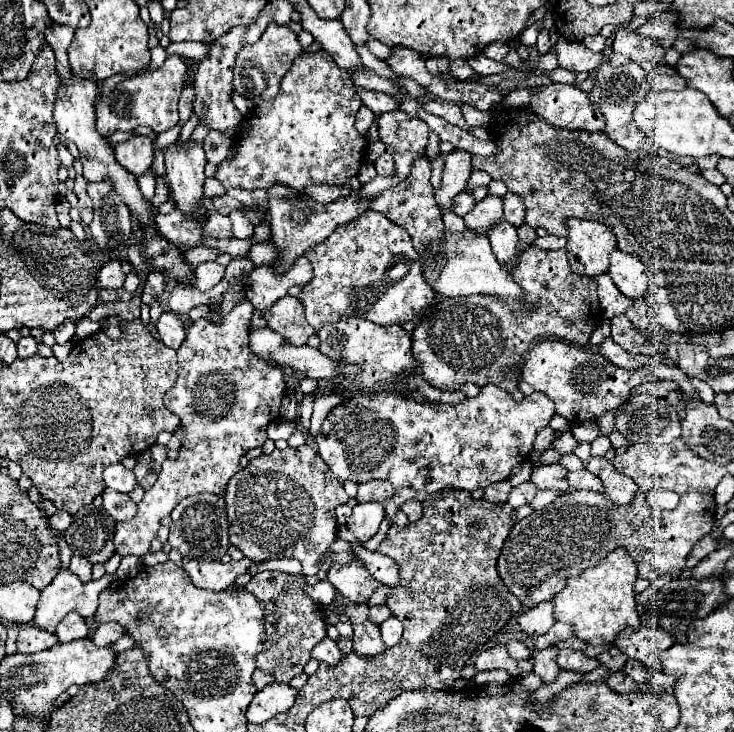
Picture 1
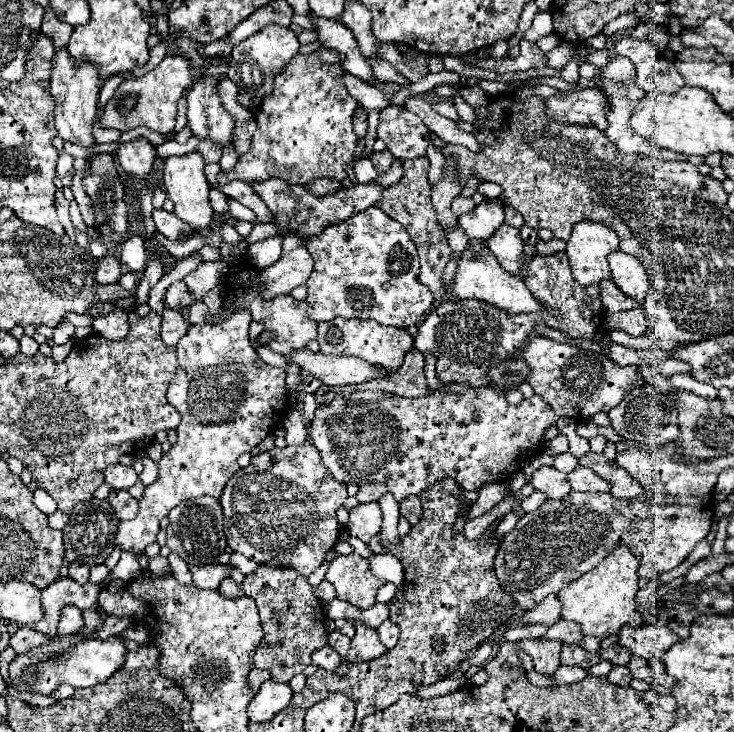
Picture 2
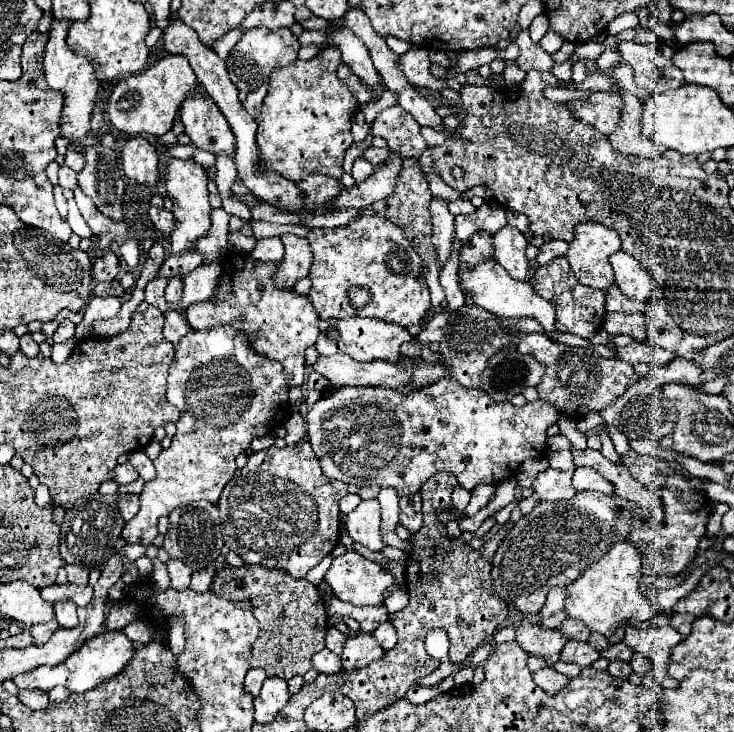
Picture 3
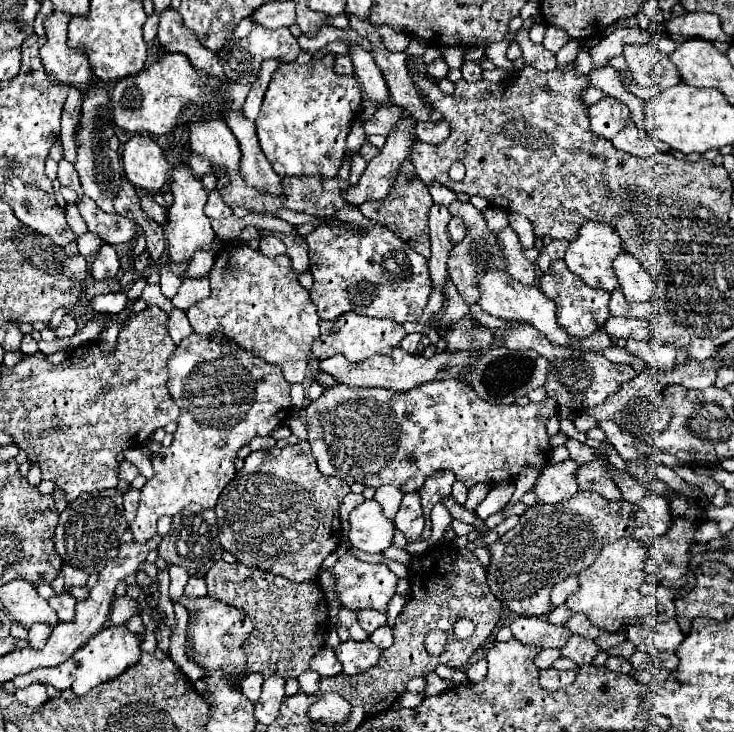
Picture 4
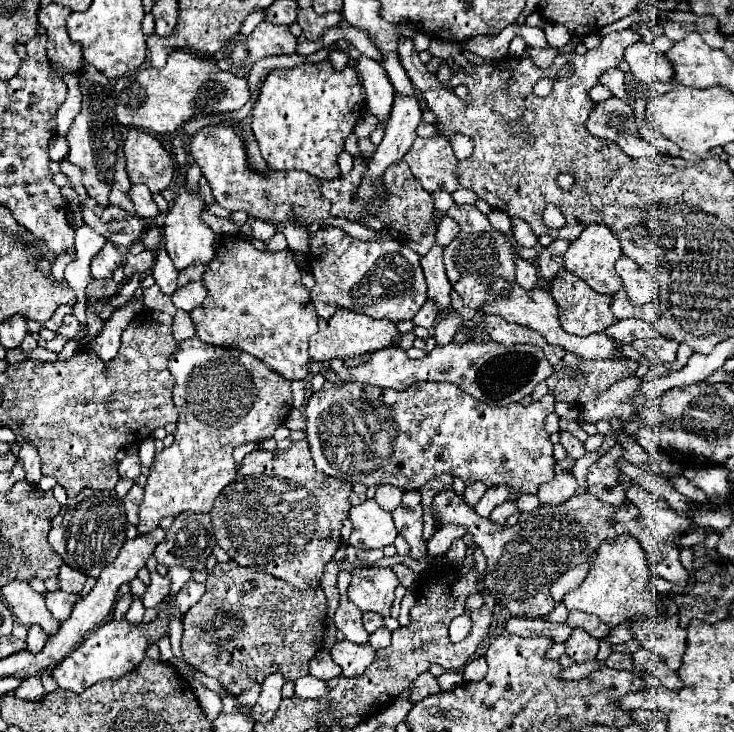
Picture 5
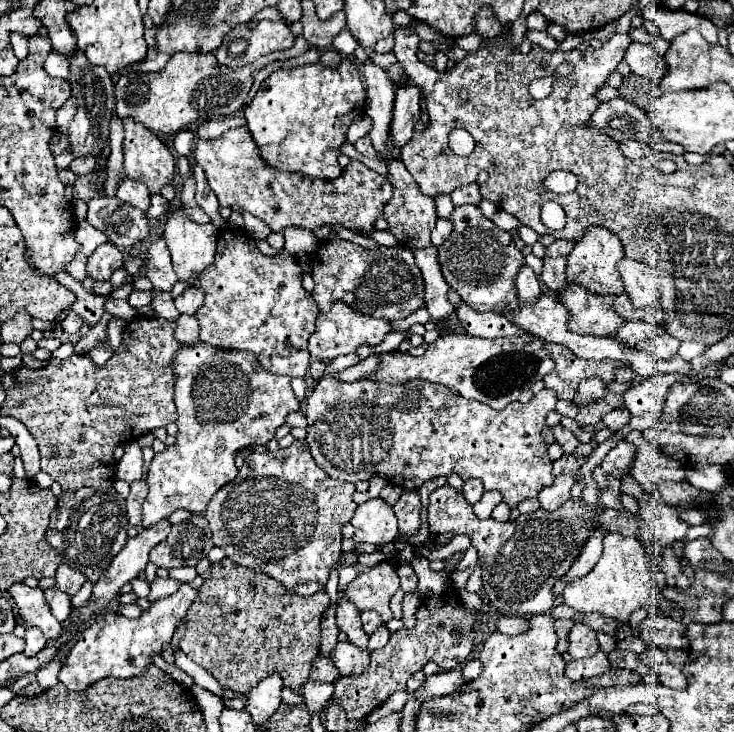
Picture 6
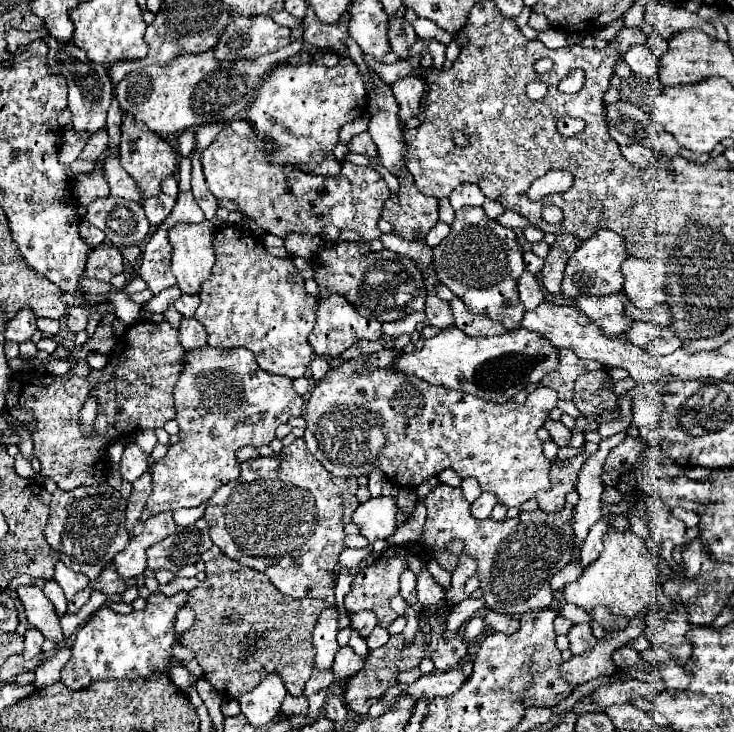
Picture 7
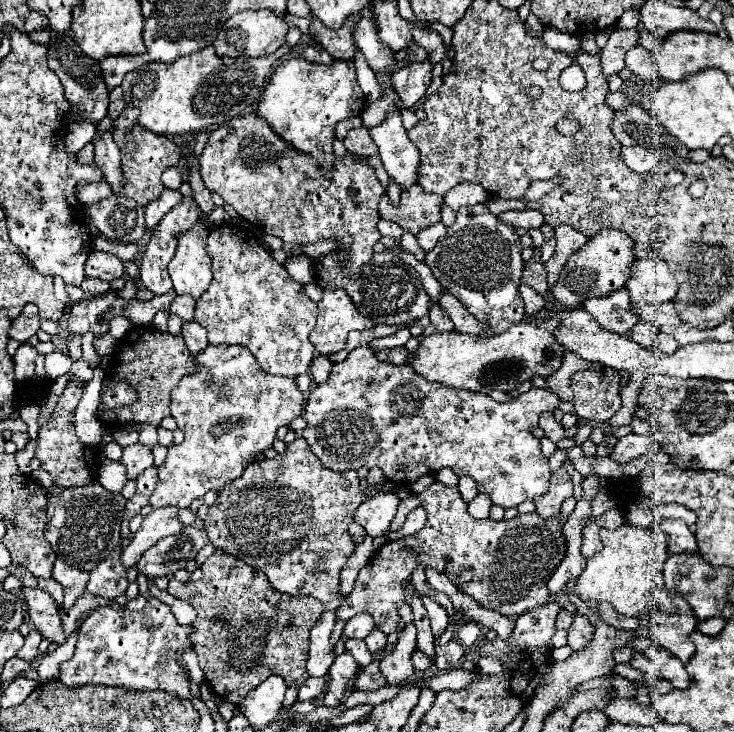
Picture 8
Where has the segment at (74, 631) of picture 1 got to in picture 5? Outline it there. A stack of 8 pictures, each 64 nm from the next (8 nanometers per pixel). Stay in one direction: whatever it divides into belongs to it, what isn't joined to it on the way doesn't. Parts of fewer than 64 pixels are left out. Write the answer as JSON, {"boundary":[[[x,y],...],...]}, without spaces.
{"boundary":[[[62,590],[60,592],[48,592],[46,594],[46,606],[54,614],[54,618],[58,618],[62,622],[62,620],[70,618],[72,606],[76,604],[78,598],[80,596],[74,596],[74,594],[68,594],[68,592],[62,592]]]}

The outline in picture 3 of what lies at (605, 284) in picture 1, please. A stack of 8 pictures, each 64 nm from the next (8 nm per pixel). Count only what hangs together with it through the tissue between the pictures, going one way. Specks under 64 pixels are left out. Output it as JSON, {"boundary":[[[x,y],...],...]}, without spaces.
{"boundary":[[[612,284],[608,290],[606,290],[606,312],[634,312],[642,308],[642,304],[628,304],[628,300],[624,300],[620,288],[616,284]]]}

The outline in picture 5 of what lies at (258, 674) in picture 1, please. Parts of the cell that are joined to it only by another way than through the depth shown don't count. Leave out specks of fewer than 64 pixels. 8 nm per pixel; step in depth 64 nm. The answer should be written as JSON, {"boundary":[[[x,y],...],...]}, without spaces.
{"boundary":[[[254,684],[250,690],[244,690],[242,694],[240,694],[240,704],[250,704],[250,706],[254,706],[256,704],[256,700],[258,700],[258,696],[260,696],[260,684]]]}

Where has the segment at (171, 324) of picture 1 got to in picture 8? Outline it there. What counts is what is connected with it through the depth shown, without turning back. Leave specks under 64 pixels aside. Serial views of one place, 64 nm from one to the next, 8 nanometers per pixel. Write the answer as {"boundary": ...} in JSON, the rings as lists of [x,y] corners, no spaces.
{"boundary":[[[194,320],[182,324],[182,338],[184,338],[186,348],[190,350],[192,356],[196,356],[200,350],[204,350],[204,348],[208,346],[208,340],[206,340],[206,328],[200,326],[200,324],[194,322]]]}

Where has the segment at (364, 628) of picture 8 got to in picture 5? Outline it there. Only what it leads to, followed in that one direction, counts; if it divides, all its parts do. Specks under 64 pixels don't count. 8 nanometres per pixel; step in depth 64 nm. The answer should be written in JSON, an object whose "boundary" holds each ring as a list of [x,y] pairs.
{"boundary":[[[364,612],[362,614],[362,622],[364,622],[366,632],[372,634],[376,628],[380,628],[384,624],[384,618],[380,614],[374,614],[374,612]]]}

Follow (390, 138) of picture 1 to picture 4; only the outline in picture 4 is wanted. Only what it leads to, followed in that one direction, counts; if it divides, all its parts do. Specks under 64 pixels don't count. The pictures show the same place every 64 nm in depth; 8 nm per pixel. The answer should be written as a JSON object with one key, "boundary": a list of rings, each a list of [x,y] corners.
{"boundary":[[[394,104],[390,106],[382,106],[374,116],[372,120],[364,122],[364,128],[366,128],[366,134],[382,134],[382,136],[388,136],[394,126],[402,120],[402,110]]]}

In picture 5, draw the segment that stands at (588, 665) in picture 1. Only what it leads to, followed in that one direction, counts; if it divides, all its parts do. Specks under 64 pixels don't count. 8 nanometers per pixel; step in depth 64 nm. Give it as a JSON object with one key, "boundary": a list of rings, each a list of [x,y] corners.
{"boundary":[[[572,630],[572,636],[566,640],[566,654],[578,664],[594,660],[598,654],[598,640],[590,638],[584,630]]]}

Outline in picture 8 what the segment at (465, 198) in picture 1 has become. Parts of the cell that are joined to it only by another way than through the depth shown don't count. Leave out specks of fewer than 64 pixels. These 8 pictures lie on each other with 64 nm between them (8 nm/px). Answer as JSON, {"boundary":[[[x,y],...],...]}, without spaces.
{"boundary":[[[474,204],[456,212],[456,222],[448,226],[446,236],[426,252],[426,264],[438,282],[456,296],[470,314],[488,324],[484,336],[492,336],[524,320],[524,302],[518,292],[524,270],[520,252],[522,244],[516,230],[490,214],[486,204]]]}

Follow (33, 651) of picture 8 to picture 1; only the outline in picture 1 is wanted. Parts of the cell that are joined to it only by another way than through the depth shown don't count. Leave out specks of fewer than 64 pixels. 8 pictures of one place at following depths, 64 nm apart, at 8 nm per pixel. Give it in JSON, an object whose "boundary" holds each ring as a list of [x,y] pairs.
{"boundary":[[[60,568],[60,572],[56,574],[56,578],[40,592],[40,600],[38,600],[38,608],[36,608],[36,618],[34,618],[36,626],[42,628],[42,630],[54,632],[56,626],[58,626],[58,622],[60,622],[68,612],[72,612],[72,610],[76,610],[82,618],[94,616],[94,612],[96,612],[96,608],[98,608],[98,596],[100,596],[100,592],[102,592],[106,586],[110,586],[110,582],[112,582],[112,576],[110,576],[110,578],[108,578],[108,576],[102,576],[100,580],[92,580],[92,582],[86,582],[86,584],[84,584],[72,570]]]}

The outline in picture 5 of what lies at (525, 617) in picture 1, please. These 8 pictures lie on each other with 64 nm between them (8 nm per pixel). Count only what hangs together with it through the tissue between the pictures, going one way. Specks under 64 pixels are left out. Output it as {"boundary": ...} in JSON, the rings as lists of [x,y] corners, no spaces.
{"boundary":[[[592,554],[592,558],[588,558],[588,562],[586,562],[586,564],[576,566],[576,568],[568,570],[566,574],[562,574],[562,576],[552,584],[550,594],[552,594],[554,602],[562,602],[562,600],[564,600],[564,596],[566,596],[570,590],[576,590],[576,588],[582,584],[582,580],[586,578],[586,572],[588,572],[588,568],[590,568],[590,564],[592,564],[594,556],[596,556],[596,554]]]}

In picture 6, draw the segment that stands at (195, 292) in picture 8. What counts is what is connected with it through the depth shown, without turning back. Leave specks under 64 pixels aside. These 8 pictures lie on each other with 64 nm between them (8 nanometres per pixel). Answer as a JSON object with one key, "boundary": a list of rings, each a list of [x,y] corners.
{"boundary":[[[178,204],[176,208],[170,210],[168,220],[164,224],[164,232],[162,232],[168,250],[172,254],[172,266],[174,272],[178,274],[180,280],[188,282],[192,276],[200,276],[202,270],[206,266],[210,266],[210,262],[214,262],[214,254],[216,254],[216,236],[218,236],[218,228],[214,224],[196,224],[194,220],[190,220],[182,206]]]}

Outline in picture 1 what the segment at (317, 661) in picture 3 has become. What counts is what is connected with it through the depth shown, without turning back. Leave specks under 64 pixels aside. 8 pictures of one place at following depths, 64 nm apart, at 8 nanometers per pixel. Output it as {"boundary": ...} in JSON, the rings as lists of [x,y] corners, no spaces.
{"boundary":[[[328,636],[324,640],[320,640],[314,648],[312,648],[312,658],[316,658],[318,662],[326,662],[330,666],[338,664],[342,658],[342,652],[338,650],[338,644],[334,640],[330,640]]]}

